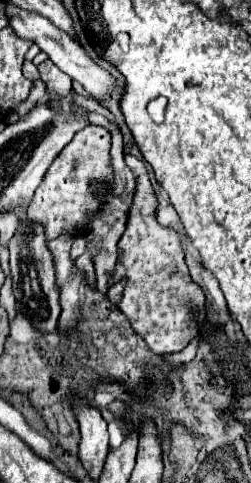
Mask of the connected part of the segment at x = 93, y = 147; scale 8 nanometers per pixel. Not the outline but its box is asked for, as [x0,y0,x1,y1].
[28,125,114,239]

